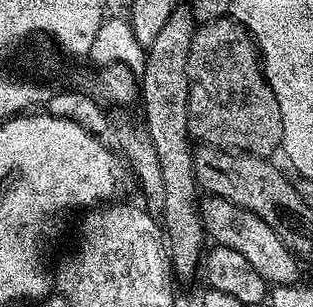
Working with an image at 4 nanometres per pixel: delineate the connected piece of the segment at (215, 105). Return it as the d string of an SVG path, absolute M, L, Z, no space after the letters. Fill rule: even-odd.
M233 17L218 18L215 22L203 22L195 29L187 60L188 88L190 89L189 131L202 144L227 152L254 154L257 158L269 159L273 150L282 144L284 120L280 116L280 104L272 92L265 74L257 45L250 34L234 21Z

